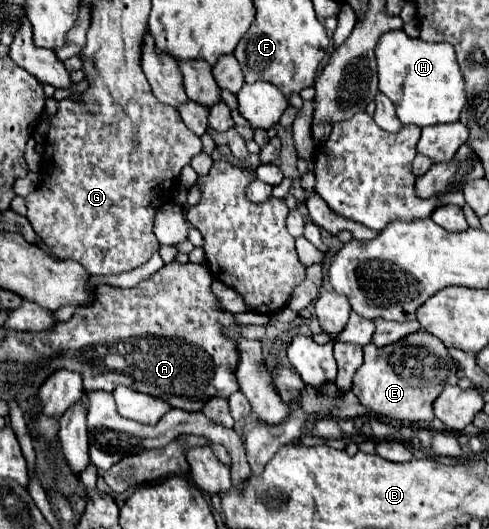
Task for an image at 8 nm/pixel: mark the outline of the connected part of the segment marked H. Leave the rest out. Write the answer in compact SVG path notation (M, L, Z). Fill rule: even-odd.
M390 30L383 34L376 45L378 60L378 88L396 106L396 114L402 124L416 124L420 128L434 124L450 124L460 120L460 112L466 106L466 90L462 80L462 70L458 68L454 46L448 42L424 42L420 37L410 38L404 30Z

